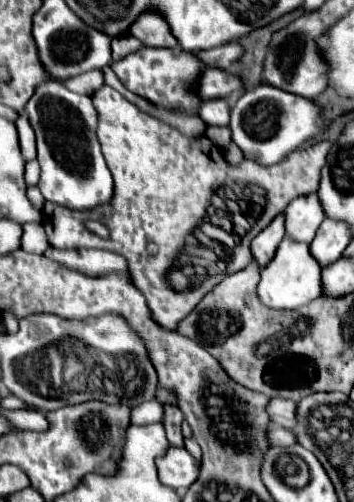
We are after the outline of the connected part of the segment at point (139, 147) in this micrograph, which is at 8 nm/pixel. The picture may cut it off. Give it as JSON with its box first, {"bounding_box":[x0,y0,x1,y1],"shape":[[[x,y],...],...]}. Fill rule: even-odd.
{"bounding_box":[44,85,330,329],"shape":[[[104,85],[92,95],[92,103],[98,111],[98,141],[102,145],[102,153],[106,165],[114,180],[114,196],[104,207],[96,207],[90,211],[72,211],[60,205],[52,207],[52,213],[46,213],[44,207],[44,229],[48,235],[48,243],[58,249],[76,249],[76,247],[96,247],[106,251],[118,251],[128,261],[128,271],[138,289],[144,291],[148,307],[152,309],[154,321],[166,329],[176,329],[182,319],[194,311],[200,299],[212,291],[224,277],[244,269],[252,261],[250,241],[270,225],[270,221],[286,209],[286,205],[300,197],[318,189],[320,169],[324,167],[330,143],[322,141],[314,145],[314,157],[310,151],[294,151],[284,161],[274,167],[258,167],[258,163],[242,161],[238,165],[230,165],[220,147],[216,147],[208,137],[186,137],[164,121],[144,115],[134,103],[124,99],[118,91]],[[230,183],[256,185],[266,191],[266,207],[250,229],[248,237],[242,237],[236,247],[234,257],[226,265],[226,275],[212,275],[206,283],[198,283],[198,287],[190,291],[170,291],[166,283],[166,271],[170,263],[174,263],[174,255],[182,249],[186,235],[190,235],[198,223],[206,217],[206,209],[210,207],[210,197],[214,185]],[[84,219],[104,221],[110,229],[110,239],[100,239],[84,229]]]}

